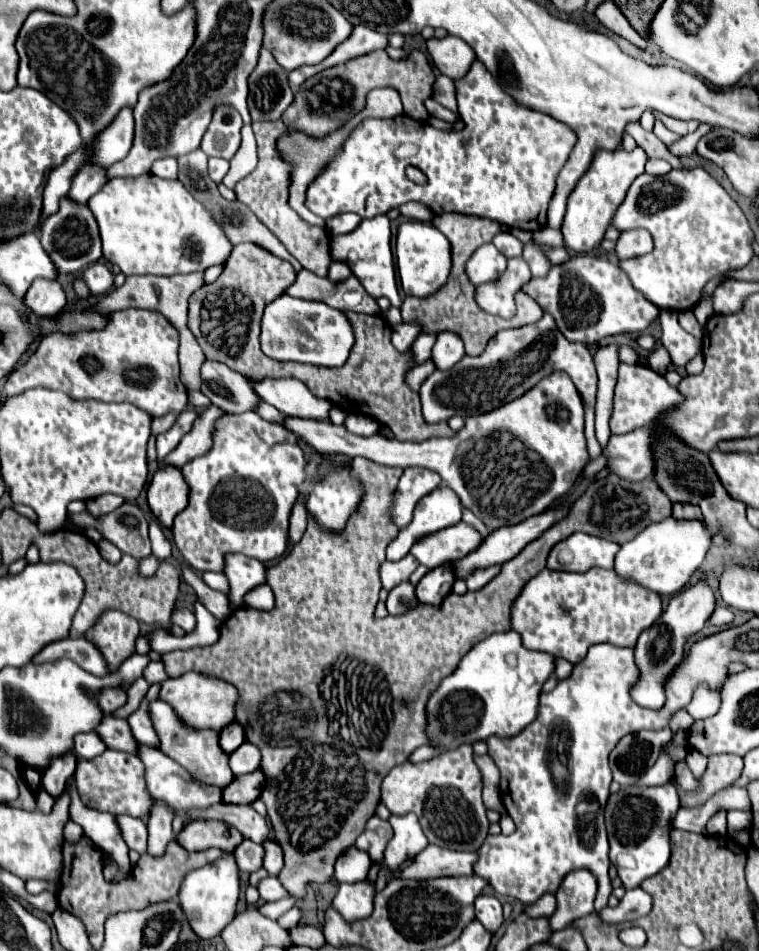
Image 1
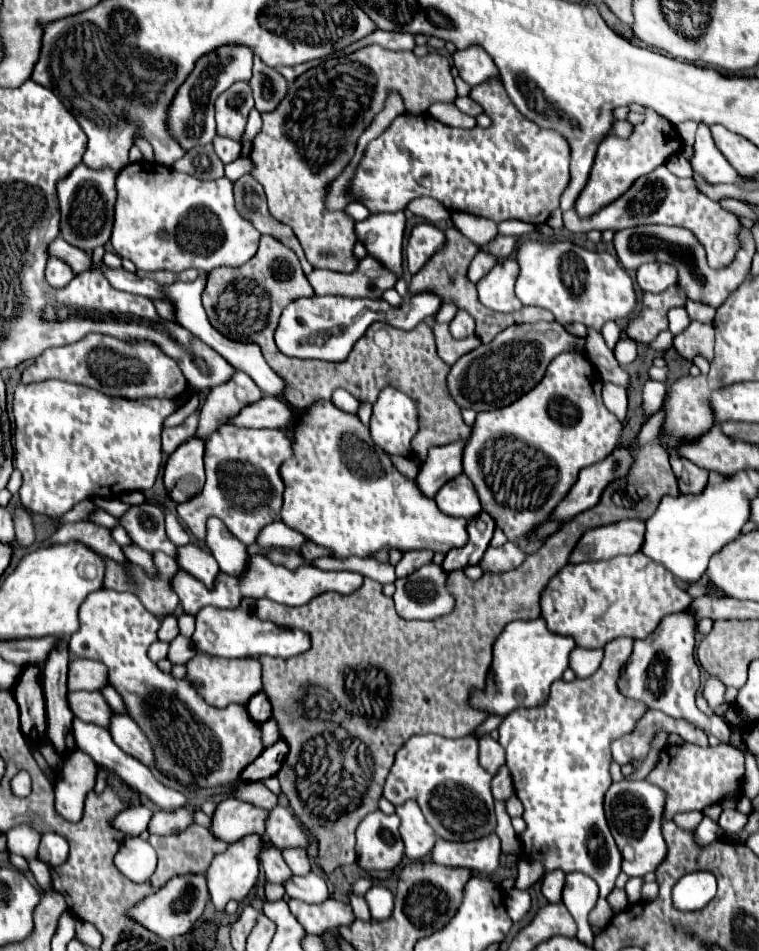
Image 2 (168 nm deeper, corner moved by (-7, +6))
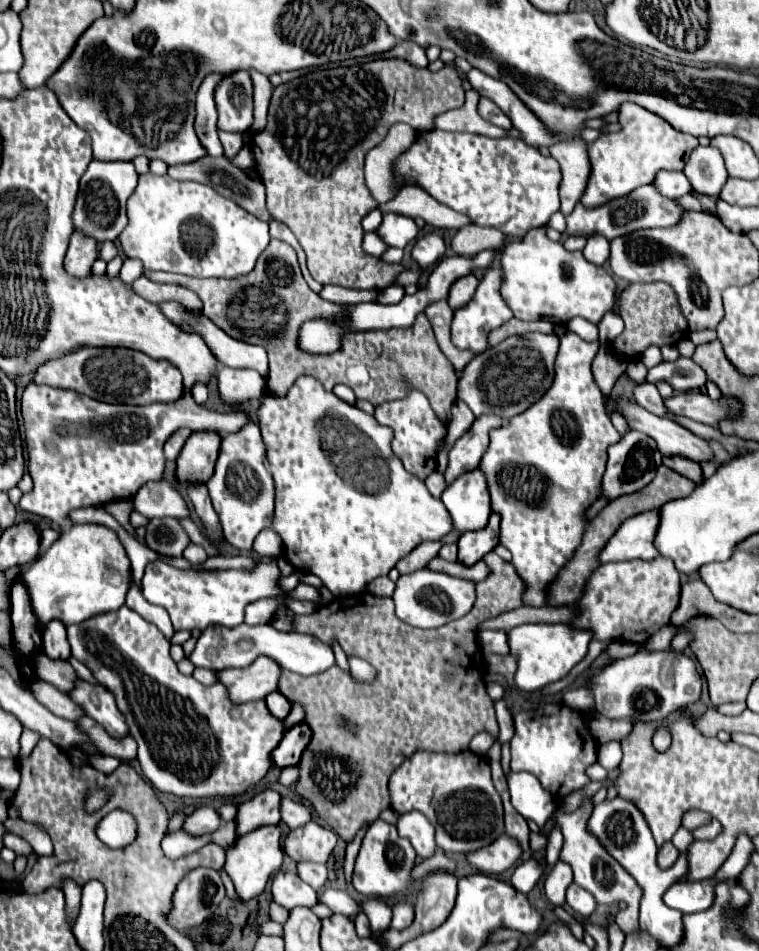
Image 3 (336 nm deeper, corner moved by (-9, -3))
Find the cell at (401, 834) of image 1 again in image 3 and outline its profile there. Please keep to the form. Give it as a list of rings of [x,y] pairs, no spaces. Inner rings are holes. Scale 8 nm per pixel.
[[[418,812],[402,814],[396,826],[398,826],[398,834],[412,842],[420,858],[430,858],[436,852],[436,842],[434,842],[436,830],[424,814],[418,814]]]

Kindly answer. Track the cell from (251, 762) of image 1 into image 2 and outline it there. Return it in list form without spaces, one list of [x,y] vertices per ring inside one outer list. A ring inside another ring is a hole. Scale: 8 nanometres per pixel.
[[[268,719],[264,725],[262,725],[262,745],[264,747],[272,747],[276,741],[278,741],[278,727],[274,725],[274,719]]]

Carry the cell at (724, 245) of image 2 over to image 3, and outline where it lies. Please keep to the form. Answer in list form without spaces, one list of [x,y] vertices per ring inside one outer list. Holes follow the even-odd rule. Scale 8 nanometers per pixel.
[[[648,184],[648,186],[636,188],[628,196],[614,198],[602,206],[596,206],[596,208],[584,208],[578,202],[576,208],[572,210],[572,214],[566,216],[566,224],[568,224],[566,232],[570,236],[586,236],[586,238],[598,232],[604,238],[612,240],[612,238],[624,236],[624,234],[628,234],[632,230],[640,230],[640,228],[668,228],[680,220],[682,212],[684,212],[684,208],[676,206],[674,200],[658,194],[656,188]]]

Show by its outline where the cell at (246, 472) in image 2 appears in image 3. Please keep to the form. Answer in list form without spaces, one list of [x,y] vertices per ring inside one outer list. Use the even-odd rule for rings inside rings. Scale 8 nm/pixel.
[[[254,422],[242,426],[236,434],[226,434],[222,438],[220,456],[212,478],[208,480],[208,490],[224,538],[240,550],[250,550],[254,538],[264,528],[272,526],[274,514],[274,482],[264,466],[264,442],[260,428]]]

